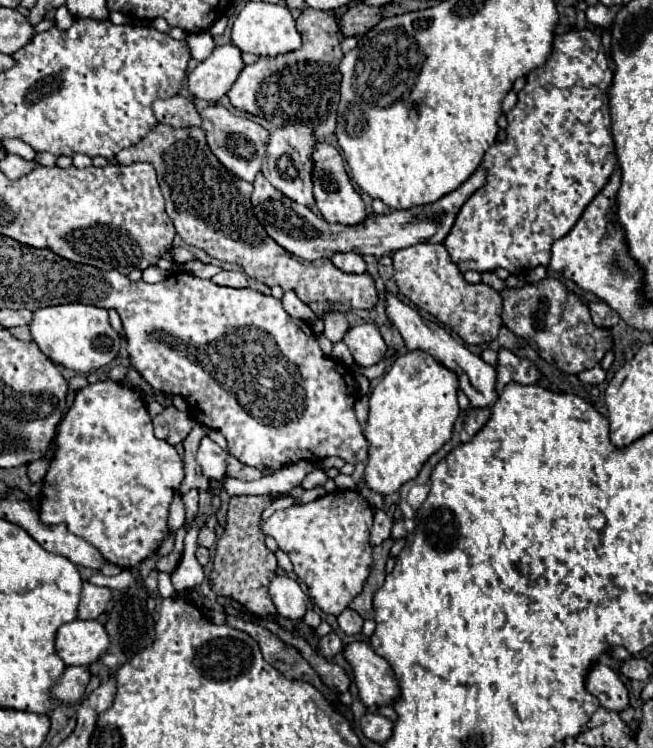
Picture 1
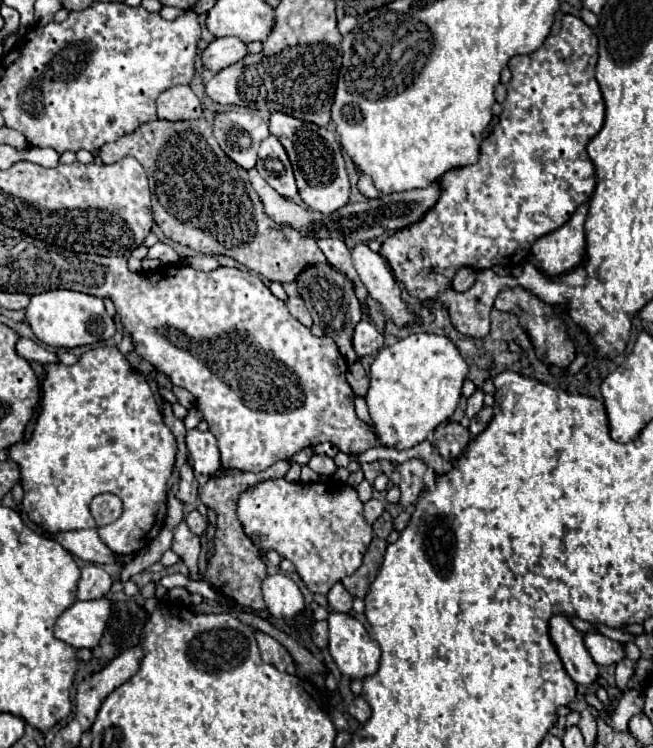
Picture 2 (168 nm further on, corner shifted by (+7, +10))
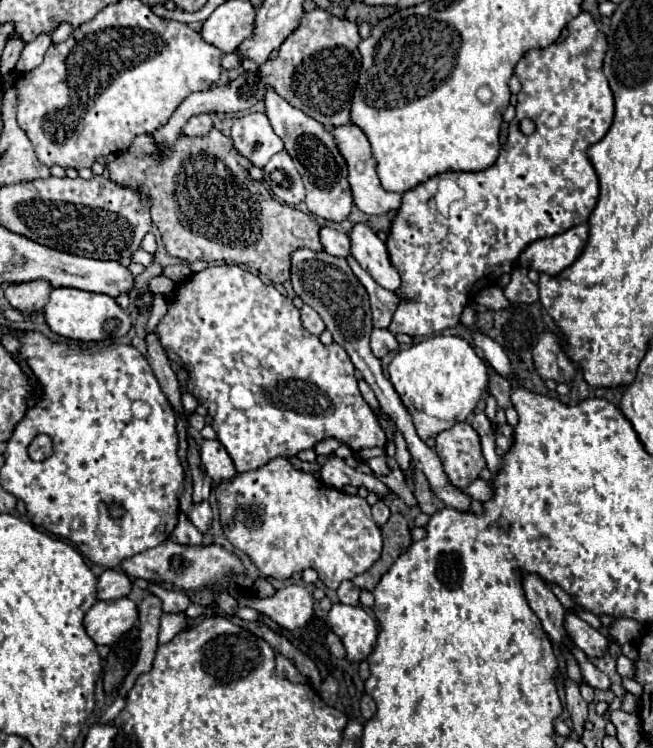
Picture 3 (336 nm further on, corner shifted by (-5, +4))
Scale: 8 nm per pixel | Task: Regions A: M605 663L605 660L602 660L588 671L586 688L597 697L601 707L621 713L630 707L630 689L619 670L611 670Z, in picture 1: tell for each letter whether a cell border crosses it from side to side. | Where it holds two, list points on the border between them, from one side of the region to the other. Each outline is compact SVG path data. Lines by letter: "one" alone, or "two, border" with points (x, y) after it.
A: one

